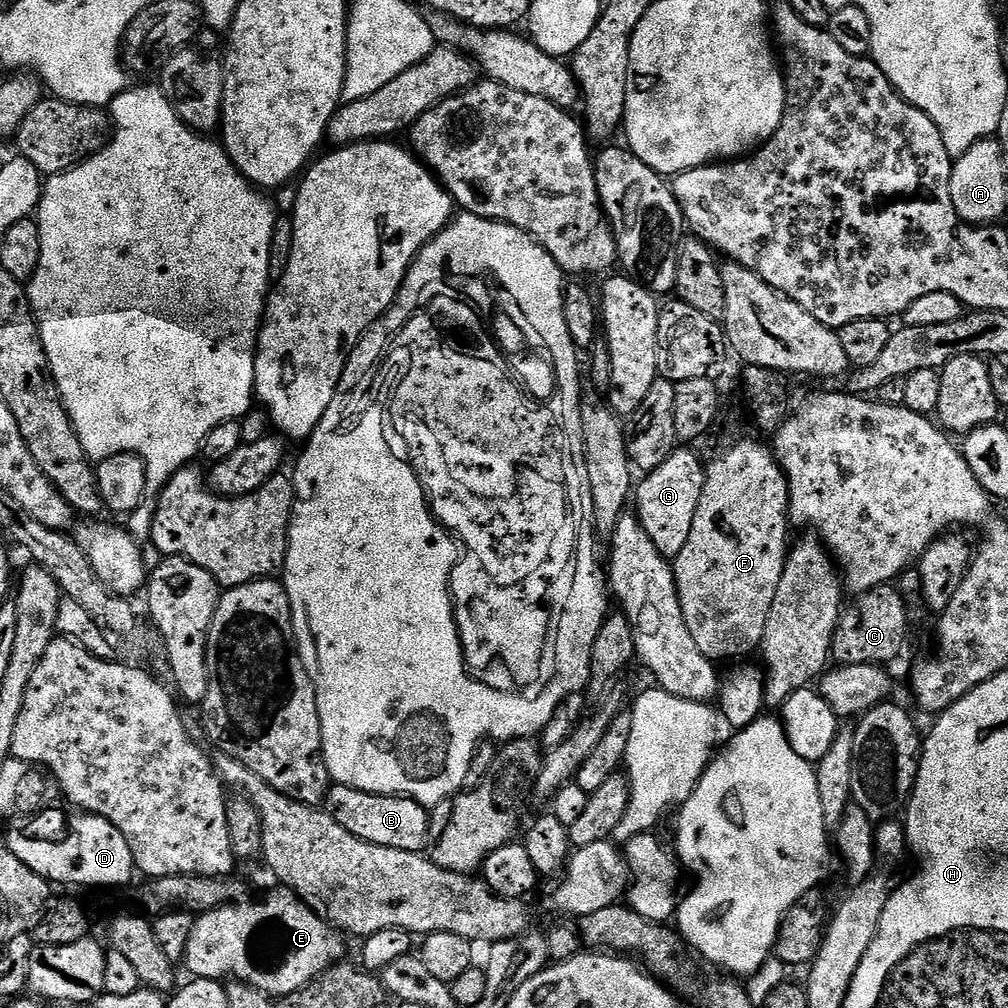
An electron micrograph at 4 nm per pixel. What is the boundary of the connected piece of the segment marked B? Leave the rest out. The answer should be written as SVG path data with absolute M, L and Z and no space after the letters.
M333 783L328 789L326 811L332 815L334 822L338 822L338 826L342 826L342 830L350 830L354 838L374 842L374 846L424 852L428 843L429 809L408 796L383 796Z

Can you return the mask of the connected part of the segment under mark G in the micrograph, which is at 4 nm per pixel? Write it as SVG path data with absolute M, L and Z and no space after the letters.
M688 446L677 447L676 451L662 462L653 472L643 477L644 481L634 488L634 512L639 516L640 524L650 534L650 542L658 546L662 555L675 558L686 546L686 538L690 538L690 526L694 526L694 510L698 510L698 498L702 498L705 465L700 465L698 457Z

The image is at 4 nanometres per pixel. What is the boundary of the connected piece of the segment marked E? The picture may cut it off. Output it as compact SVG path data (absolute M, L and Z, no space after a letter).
M276 886L273 892L266 893L261 900L248 898L197 915L182 964L188 967L187 975L197 980L224 982L235 978L239 983L262 990L267 996L283 998L305 988L333 964L343 961L343 939L345 937L315 907L305 903L292 889Z

